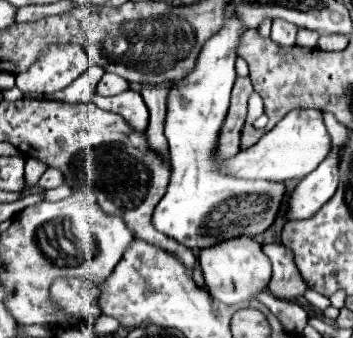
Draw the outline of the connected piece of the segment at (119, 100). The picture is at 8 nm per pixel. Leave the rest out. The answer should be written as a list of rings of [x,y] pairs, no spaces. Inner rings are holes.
[[[126,90],[112,98],[96,96],[94,102],[96,102],[96,106],[100,106],[104,110],[120,114],[122,118],[126,118],[130,122],[130,126],[134,126],[138,130],[146,130],[146,126],[148,126],[148,108],[146,108],[142,96],[134,90]]]

